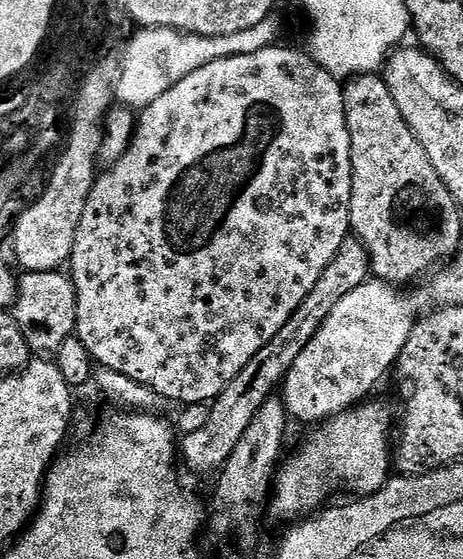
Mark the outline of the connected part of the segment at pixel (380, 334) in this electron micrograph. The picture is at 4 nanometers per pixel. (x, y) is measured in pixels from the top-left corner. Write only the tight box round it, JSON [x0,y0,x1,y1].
[282,278,429,426]

